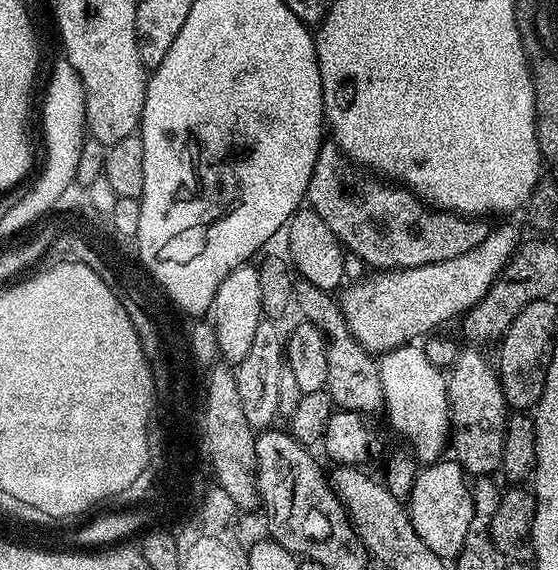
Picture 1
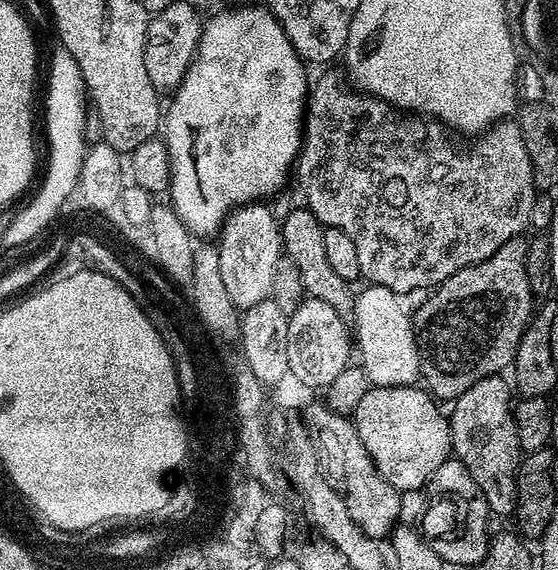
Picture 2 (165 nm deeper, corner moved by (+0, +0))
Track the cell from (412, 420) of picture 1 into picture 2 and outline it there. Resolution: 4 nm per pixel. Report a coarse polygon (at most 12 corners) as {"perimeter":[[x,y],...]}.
{"perimeter":[[377,284],[353,299],[352,332],[373,387],[419,381],[415,325]]}

